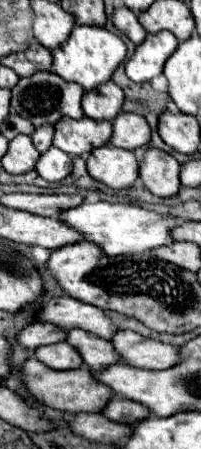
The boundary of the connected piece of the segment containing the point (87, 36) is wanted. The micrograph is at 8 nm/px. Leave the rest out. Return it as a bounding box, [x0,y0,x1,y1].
[52,25,126,89]

